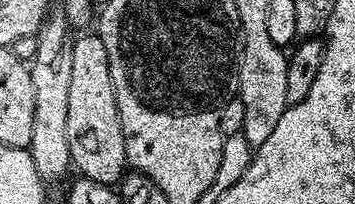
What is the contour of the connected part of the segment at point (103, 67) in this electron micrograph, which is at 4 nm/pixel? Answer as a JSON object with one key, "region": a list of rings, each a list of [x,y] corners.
{"region":[[[97,34],[76,35],[72,50],[73,71],[70,76],[69,112],[66,119],[71,163],[82,179],[115,186],[123,180],[129,165],[125,154],[125,134],[121,134],[121,118],[117,114],[117,94],[113,94],[113,78],[109,78],[109,54],[105,54],[105,42],[101,42]]]}

